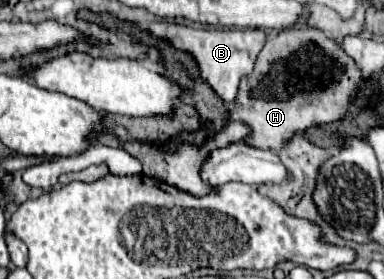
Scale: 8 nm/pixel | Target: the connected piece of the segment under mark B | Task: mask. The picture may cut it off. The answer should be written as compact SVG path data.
M166 21L152 23L146 31L158 39L166 39L174 49L190 53L194 57L194 61L198 63L202 79L220 95L220 99L226 105L232 105L240 79L246 77L248 73L252 73L252 65L256 61L256 55L262 51L264 37L266 37L266 33L262 29L246 29L246 31L214 29L214 31L206 31L206 29L194 29L188 25L174 25L174 23L166 23Z

